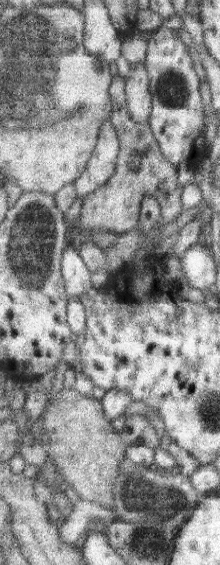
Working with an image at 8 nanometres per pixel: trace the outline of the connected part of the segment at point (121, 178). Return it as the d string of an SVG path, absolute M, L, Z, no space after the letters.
M117 75L111 90L117 106L112 121L123 141L118 172L113 181L85 199L78 223L78 238L85 237L85 233L92 230L106 229L122 233L140 229L144 218L144 199L148 195L154 195L161 203L166 223L178 220L185 210L183 196L187 186L182 187L180 184L178 165L165 155L151 123L141 123L135 119L129 105L128 83L129 77Z

